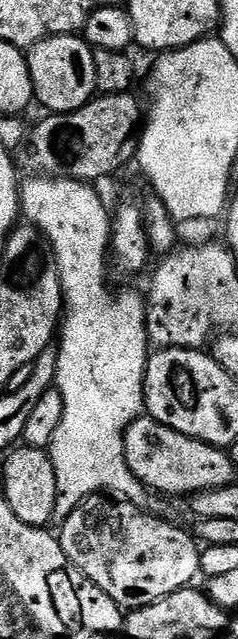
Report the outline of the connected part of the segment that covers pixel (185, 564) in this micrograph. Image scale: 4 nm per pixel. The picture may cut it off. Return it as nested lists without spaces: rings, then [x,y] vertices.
[[[97,493],[71,509],[70,516],[62,519],[60,526],[63,527],[57,530],[57,537],[60,548],[74,569],[80,570],[85,578],[101,588],[101,592],[108,594],[120,608],[134,608],[148,606],[159,598],[190,587],[194,583],[191,581],[199,574],[201,550],[196,539],[188,531],[187,535],[185,531],[178,530],[173,523],[171,520],[155,518],[132,502]]]

